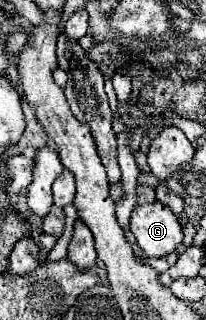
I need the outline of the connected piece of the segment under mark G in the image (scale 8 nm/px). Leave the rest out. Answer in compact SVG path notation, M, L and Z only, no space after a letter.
M161 202L137 204L131 212L131 232L139 248L151 258L167 256L183 242L177 216Z

